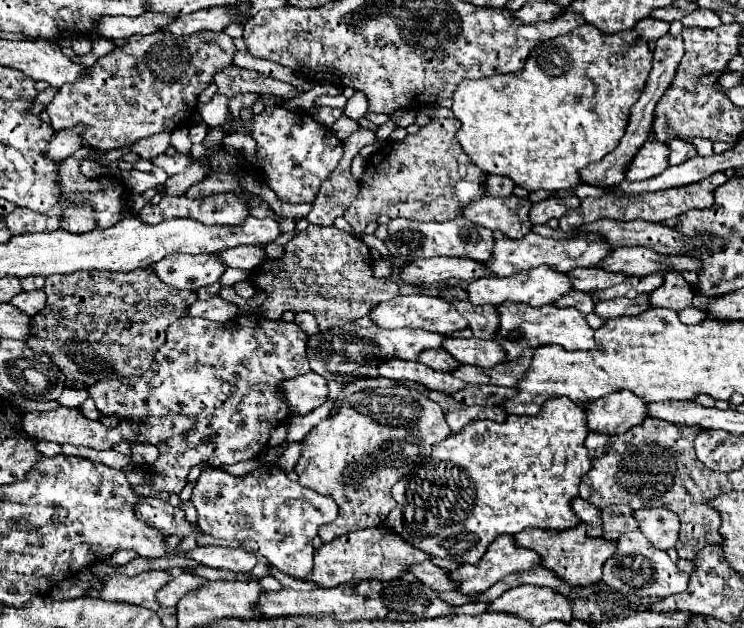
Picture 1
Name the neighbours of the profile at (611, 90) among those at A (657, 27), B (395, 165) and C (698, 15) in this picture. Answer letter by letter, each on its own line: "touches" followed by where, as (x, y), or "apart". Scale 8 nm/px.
A: touches (638, 36)
B: touches (463, 150)
C: apart

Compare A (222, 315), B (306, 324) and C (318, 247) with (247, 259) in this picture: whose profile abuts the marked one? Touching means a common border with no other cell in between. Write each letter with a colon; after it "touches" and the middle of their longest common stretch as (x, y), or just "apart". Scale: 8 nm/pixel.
A: apart
B: apart
C: touches (257, 265)

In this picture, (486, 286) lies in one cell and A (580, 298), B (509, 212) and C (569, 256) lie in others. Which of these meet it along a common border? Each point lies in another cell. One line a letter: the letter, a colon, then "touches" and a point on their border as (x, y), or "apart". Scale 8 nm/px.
A: touches (562, 296)
B: apart
C: touches (529, 269)

